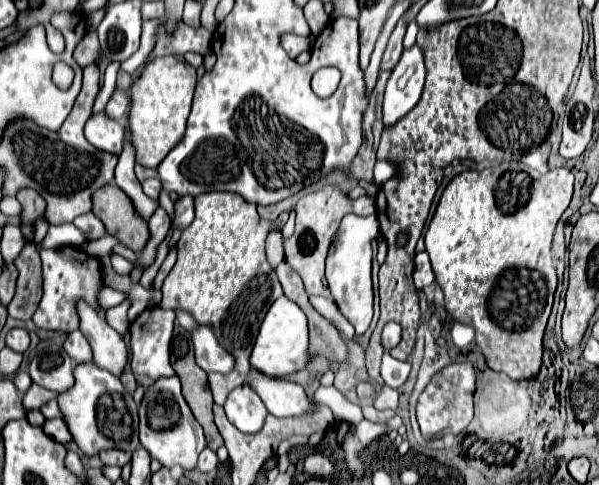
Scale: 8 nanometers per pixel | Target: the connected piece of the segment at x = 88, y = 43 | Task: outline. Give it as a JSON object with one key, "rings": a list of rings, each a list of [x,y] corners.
{"rings":[[[89,32],[75,48],[75,62],[79,66],[87,66],[87,64],[93,64],[99,56],[99,40],[97,40],[97,34],[95,32]]]}

